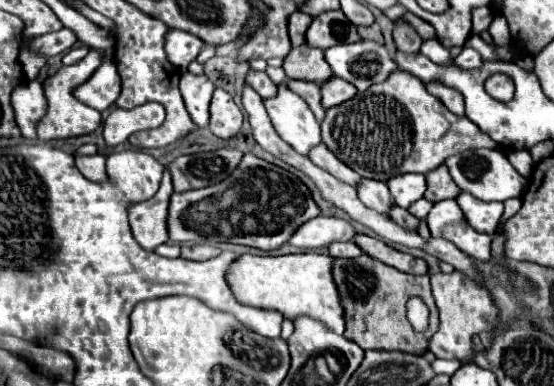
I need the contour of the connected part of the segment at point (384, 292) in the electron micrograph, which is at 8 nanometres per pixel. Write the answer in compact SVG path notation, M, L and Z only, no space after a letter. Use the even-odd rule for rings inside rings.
M362 254L358 258L346 260L336 258L334 262L334 282L340 290L340 300L344 306L344 318L346 318L346 330L344 336L352 342L356 342L360 348L368 350L404 350L412 354L424 354L428 350L428 340L436 332L438 326L438 314L436 304L430 292L430 280L428 276L412 276L404 274L392 266L380 264L376 258ZM418 296L424 300L424 304L430 308L430 324L428 330L422 334L416 334L406 318L406 302Z

